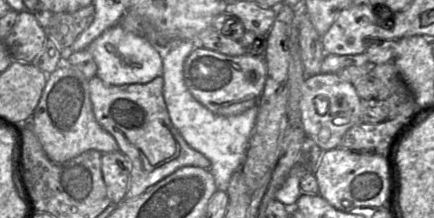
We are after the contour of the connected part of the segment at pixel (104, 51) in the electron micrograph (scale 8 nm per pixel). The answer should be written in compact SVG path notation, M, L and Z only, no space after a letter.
M116 24L92 41L87 50L97 65L96 76L109 85L146 84L163 74L163 54L145 38Z

